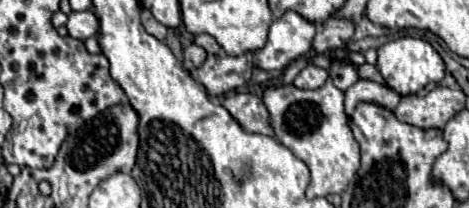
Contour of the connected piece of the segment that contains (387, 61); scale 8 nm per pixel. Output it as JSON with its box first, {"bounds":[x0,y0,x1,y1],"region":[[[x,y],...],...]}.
{"bounds":[377,37,445,95],"region":[[[401,37],[395,41],[385,43],[383,47],[377,49],[377,69],[381,71],[383,79],[387,85],[397,91],[399,95],[411,95],[421,91],[429,83],[437,83],[445,75],[445,63],[439,57],[439,53],[423,39],[413,39],[413,37]]]}

